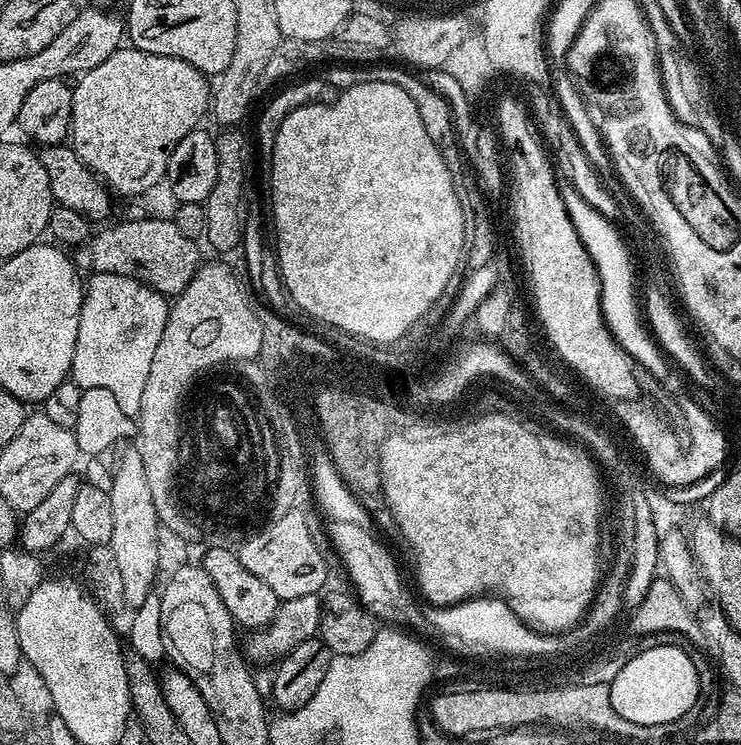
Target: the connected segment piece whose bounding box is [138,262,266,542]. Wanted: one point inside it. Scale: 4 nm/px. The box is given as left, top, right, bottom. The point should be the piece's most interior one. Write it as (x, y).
(212, 321)

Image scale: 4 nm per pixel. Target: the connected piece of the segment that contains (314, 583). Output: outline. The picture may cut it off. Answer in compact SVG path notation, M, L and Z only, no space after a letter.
M297 510L276 516L273 524L254 533L238 548L242 566L246 566L250 574L262 578L262 582L266 582L266 586L270 586L270 590L274 590L274 594L282 602L290 598L302 598L306 594L317 594L329 583L328 564L324 561L324 556L308 529L308 520L302 513L304 512Z

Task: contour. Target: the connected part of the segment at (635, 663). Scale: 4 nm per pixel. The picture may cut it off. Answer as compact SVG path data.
M678 648L646 649L636 658L632 658L622 667L618 676L608 685L610 703L626 722L638 722L655 729L658 723L674 722L682 712L694 704L697 699L697 680L695 668Z

